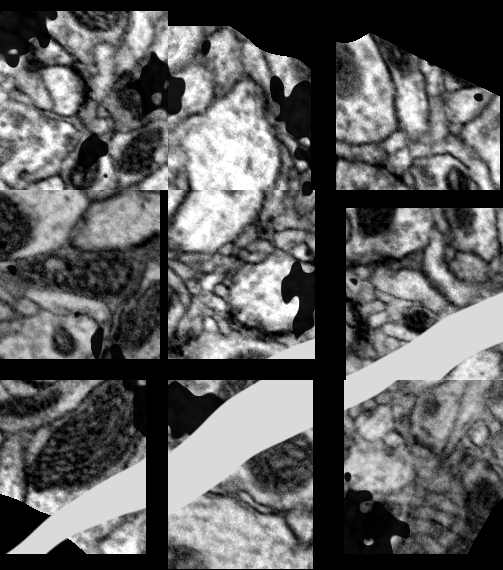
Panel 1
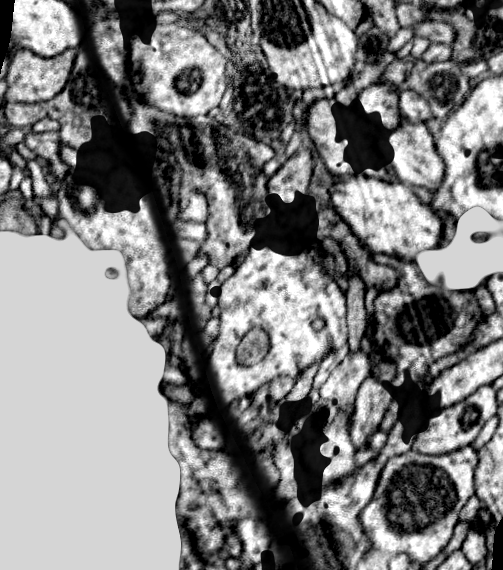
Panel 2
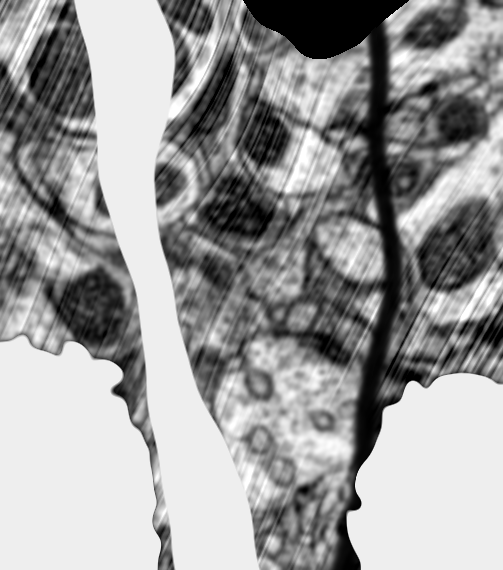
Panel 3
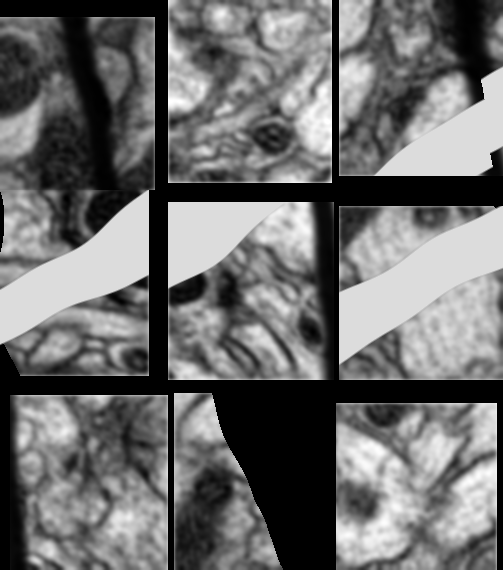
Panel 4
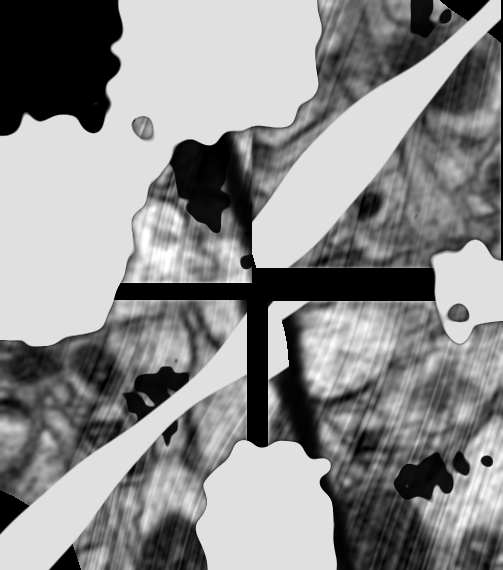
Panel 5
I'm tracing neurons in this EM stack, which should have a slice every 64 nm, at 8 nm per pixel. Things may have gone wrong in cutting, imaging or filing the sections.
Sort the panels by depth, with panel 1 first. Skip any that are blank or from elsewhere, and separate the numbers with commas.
1, 5, 4, 2, 3

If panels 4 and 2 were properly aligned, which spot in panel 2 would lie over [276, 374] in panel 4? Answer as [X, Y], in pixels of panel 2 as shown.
[365, 443]

